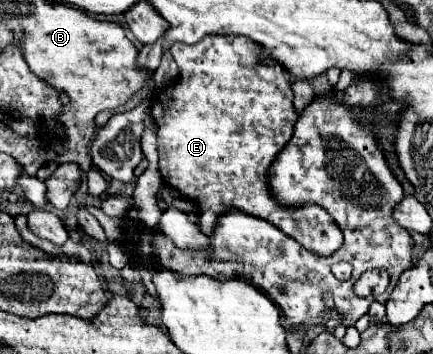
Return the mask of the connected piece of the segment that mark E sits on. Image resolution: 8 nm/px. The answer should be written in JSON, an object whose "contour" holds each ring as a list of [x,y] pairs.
{"contour":[[[207,35],[195,45],[173,43],[171,55],[179,65],[179,81],[167,89],[157,91],[157,99],[151,107],[151,115],[159,127],[159,171],[167,185],[177,189],[189,201],[195,201],[199,209],[199,227],[205,235],[213,235],[223,213],[237,209],[273,223],[311,253],[331,255],[343,245],[343,233],[327,211],[311,203],[303,207],[283,207],[269,189],[267,171],[275,161],[275,155],[289,143],[293,125],[297,121],[297,111],[293,107],[289,75],[285,75],[281,65],[277,65],[273,59],[265,61],[261,51],[263,49],[247,37]]]}

